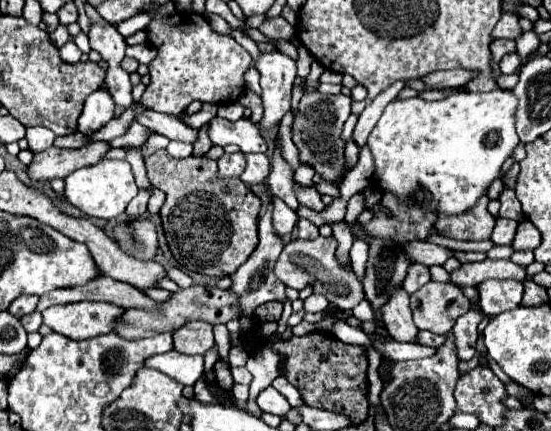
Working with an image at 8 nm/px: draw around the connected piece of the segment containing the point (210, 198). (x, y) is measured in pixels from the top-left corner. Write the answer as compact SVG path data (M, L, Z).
M156 151L144 161L152 187L162 189L166 193L166 201L160 209L160 215L166 241L176 261L190 271L198 271L212 277L224 277L234 273L258 245L258 213L262 201L240 179L216 179L216 161L210 161L206 157L192 155L188 159L172 159L166 151Z

